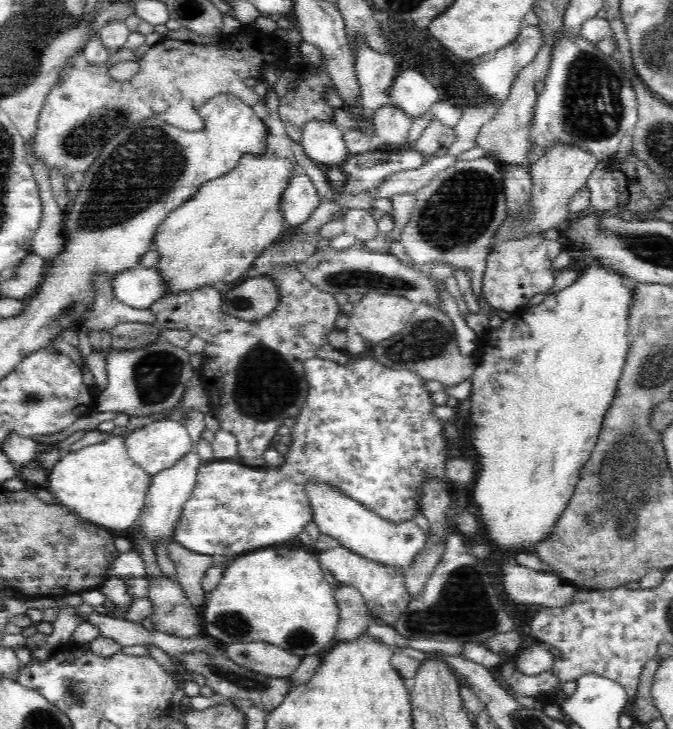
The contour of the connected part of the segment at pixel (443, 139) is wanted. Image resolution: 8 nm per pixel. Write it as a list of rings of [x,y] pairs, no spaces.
[[[432,116],[428,126],[421,132],[421,136],[415,141],[412,148],[420,152],[424,161],[428,163],[440,148],[448,148],[454,140],[457,140],[454,127],[443,124]]]

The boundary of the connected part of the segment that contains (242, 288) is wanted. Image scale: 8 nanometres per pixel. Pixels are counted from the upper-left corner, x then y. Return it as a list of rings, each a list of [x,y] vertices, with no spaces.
[[[248,277],[236,287],[228,289],[224,302],[227,313],[239,319],[253,321],[270,314],[279,303],[279,293],[273,278]]]

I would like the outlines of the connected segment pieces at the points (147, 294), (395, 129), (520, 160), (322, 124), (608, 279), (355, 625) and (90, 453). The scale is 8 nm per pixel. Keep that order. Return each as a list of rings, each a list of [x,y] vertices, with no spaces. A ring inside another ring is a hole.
[[[142,265],[132,267],[131,269],[124,269],[116,273],[111,278],[111,288],[113,296],[118,301],[139,309],[149,309],[154,301],[161,300],[161,298],[166,296],[165,282],[162,281],[157,270],[150,267],[146,268]]]
[[[394,105],[382,106],[372,113],[372,136],[378,149],[395,151],[404,145],[412,117]]]
[[[552,36],[549,42],[541,46],[534,60],[522,68],[518,76],[515,76],[509,93],[504,99],[504,102],[501,102],[494,118],[491,118],[479,128],[476,137],[476,145],[480,148],[484,148],[484,150],[490,154],[491,158],[495,158],[501,164],[512,163],[512,165],[527,165],[530,162],[530,141],[528,141],[528,135],[530,132],[534,105],[537,101],[537,93],[534,84],[540,82],[540,80],[543,80],[545,77],[545,72],[549,67],[549,58],[553,44],[554,38]]]
[[[312,119],[303,126],[301,145],[306,157],[322,165],[339,167],[351,157],[348,152],[343,129],[330,121]]]
[[[597,262],[590,263],[590,266],[586,270],[582,270],[570,286],[549,294],[538,305],[512,313],[510,320],[503,320],[500,328],[485,330],[478,335],[476,354],[482,354],[482,364],[475,368],[474,376],[472,376],[472,396],[469,396],[472,400],[472,410],[468,412],[470,420],[472,420],[472,424],[470,424],[472,444],[474,444],[474,450],[480,454],[480,472],[478,472],[472,496],[480,510],[484,530],[486,530],[488,538],[494,542],[492,546],[500,552],[500,556],[532,552],[534,546],[545,541],[550,532],[555,531],[554,526],[557,526],[558,518],[561,518],[562,512],[574,494],[574,488],[577,488],[578,482],[581,480],[581,470],[588,462],[589,456],[598,442],[602,424],[606,420],[606,411],[610,409],[629,351],[629,336],[627,335],[629,310],[627,308],[631,305],[633,290],[631,290],[631,286],[625,284],[625,280],[626,277],[618,272],[606,270]]]
[[[339,583],[333,589],[333,595],[339,610],[335,638],[339,640],[357,639],[359,635],[364,634],[368,624],[374,622],[362,593],[354,585]]]
[[[115,435],[109,440],[83,447],[78,451],[65,452],[48,474],[46,486],[58,504],[76,513],[80,519],[98,523],[102,527],[110,527],[120,534],[128,534],[141,514],[152,477],[153,475],[149,475],[130,458],[124,438]]]

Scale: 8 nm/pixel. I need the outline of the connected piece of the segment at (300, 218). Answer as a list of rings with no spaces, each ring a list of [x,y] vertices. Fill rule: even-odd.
[[[294,173],[282,193],[279,209],[287,226],[302,224],[314,212],[320,198],[308,175]]]

